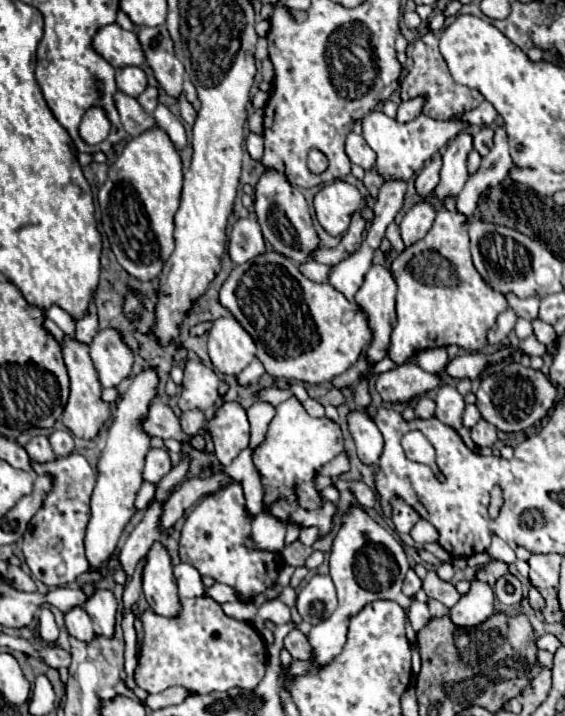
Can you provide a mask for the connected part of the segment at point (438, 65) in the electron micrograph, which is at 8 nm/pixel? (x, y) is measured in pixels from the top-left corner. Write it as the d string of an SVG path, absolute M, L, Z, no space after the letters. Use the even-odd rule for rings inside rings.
M428 32L424 34L422 38L418 38L414 42L414 66L412 70L408 72L408 76L404 78L402 82L402 88L400 88L400 96L402 100L410 100L410 98L416 98L416 96L424 96L426 102L422 106L422 114L430 116L430 118L454 118L462 112L468 112L472 108L476 108L484 96L476 90L470 90L468 86L460 86L452 80L450 72L448 72L448 66L438 50L438 38L434 32Z

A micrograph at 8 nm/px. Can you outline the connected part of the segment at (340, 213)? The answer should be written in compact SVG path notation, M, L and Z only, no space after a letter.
M336 180L318 190L314 196L316 218L328 234L342 236L350 226L352 214L362 208L362 200L364 198L356 186L344 180Z

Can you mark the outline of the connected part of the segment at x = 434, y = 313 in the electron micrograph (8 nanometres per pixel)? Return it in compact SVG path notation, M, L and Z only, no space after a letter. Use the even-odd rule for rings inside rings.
M438 212L432 230L398 254L390 264L390 272L398 284L398 324L392 330L388 356L396 364L404 364L420 350L450 344L466 352L478 352L486 346L486 332L494 326L496 316L508 308L506 298L496 294L480 274L476 274L470 258L468 224L466 218L456 212Z

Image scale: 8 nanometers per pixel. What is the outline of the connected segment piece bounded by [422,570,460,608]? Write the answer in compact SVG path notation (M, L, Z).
M430 570L424 578L424 592L428 598L434 598L434 600L440 600L444 606L452 608L458 600L460 600L460 594L456 592L456 588L450 584L450 582L444 582L438 578L436 570Z

